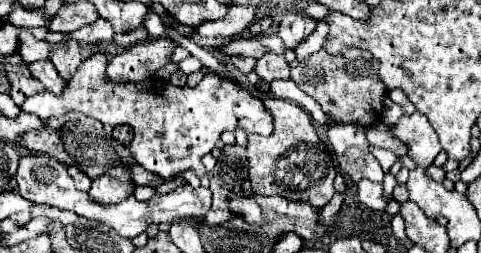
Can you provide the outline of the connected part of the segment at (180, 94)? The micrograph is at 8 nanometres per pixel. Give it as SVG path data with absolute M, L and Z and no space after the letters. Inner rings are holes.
M93 54L83 60L83 66L77 68L63 94L55 96L47 90L33 94L25 100L21 110L35 114L41 120L75 110L103 124L129 124L133 128L129 150L135 162L163 178L175 178L187 170L193 170L201 180L205 176L201 158L213 150L225 130L241 128L245 134L261 136L269 136L273 130L273 118L267 110L263 110L263 102L259 98L251 96L247 88L221 80L215 74L207 74L195 88L177 88L157 76L141 82L113 82L105 72L107 64L107 54Z

